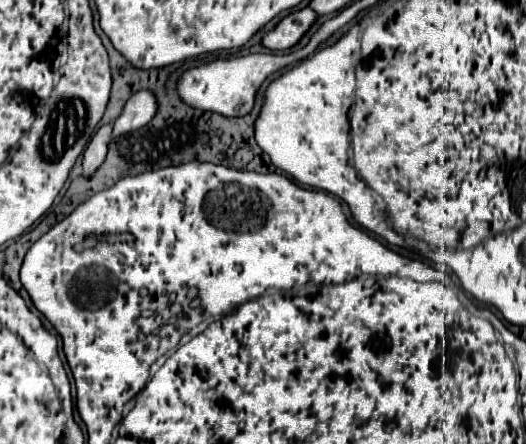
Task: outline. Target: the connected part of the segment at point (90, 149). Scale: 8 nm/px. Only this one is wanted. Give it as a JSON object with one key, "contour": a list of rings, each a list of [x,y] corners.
{"contour":[[[101,126],[83,154],[83,164],[81,164],[83,176],[95,174],[95,170],[103,164],[109,140],[111,140],[111,126]]]}

